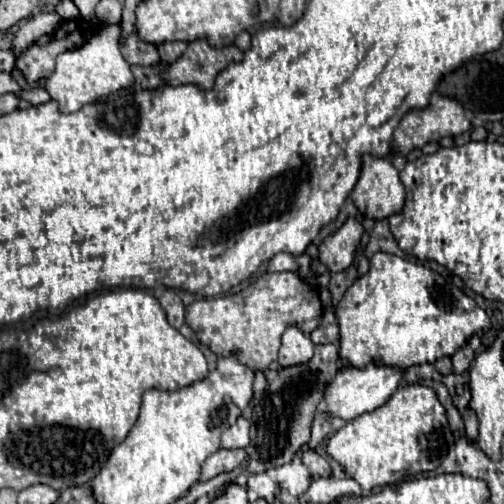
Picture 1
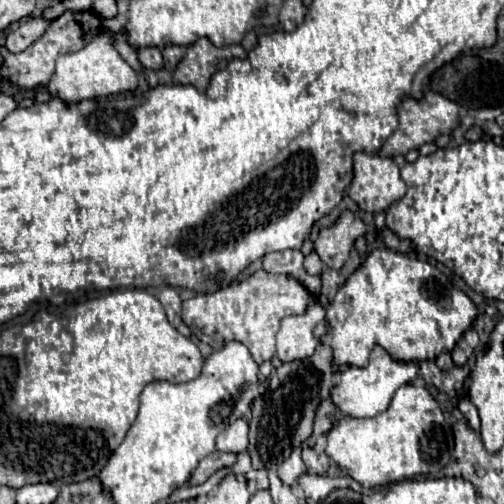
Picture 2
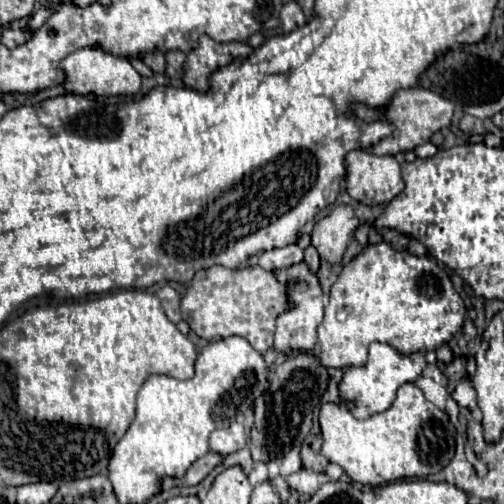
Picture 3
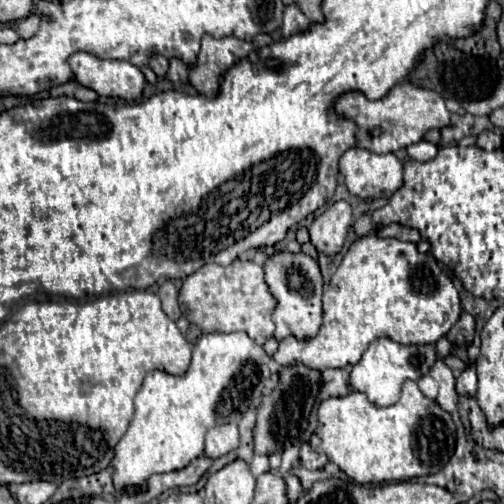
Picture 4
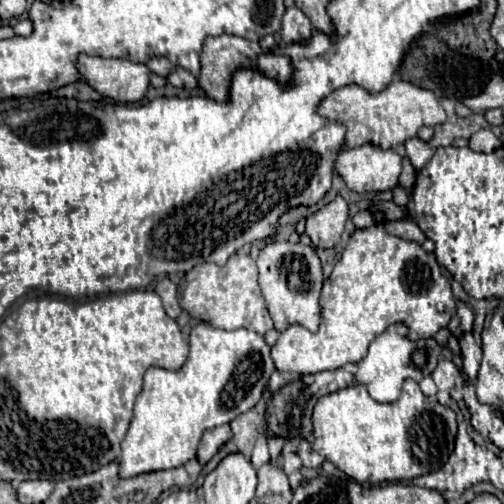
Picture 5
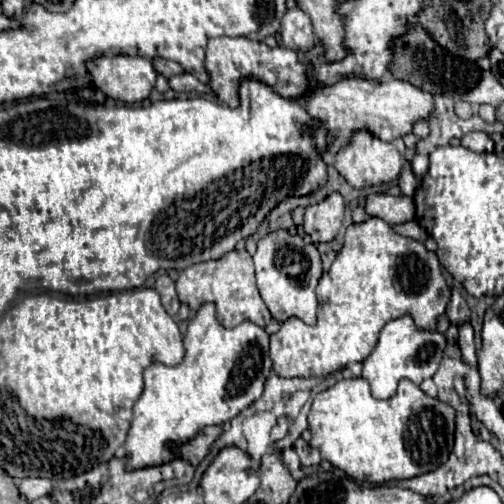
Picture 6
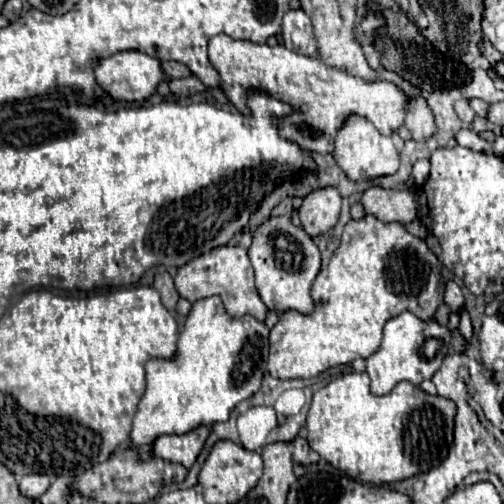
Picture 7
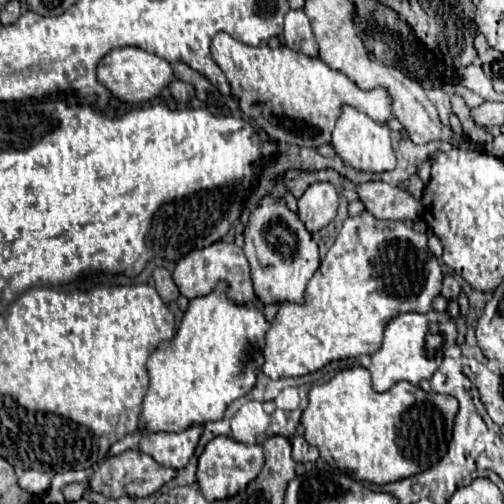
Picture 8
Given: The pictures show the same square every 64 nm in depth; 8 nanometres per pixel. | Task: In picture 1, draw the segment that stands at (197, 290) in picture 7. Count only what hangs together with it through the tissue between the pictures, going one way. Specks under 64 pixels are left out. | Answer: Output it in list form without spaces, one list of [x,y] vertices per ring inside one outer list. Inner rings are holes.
[[[264,272],[240,292],[196,300],[186,306],[186,324],[192,326],[198,340],[214,354],[226,356],[234,350],[242,352],[242,362],[254,370],[266,370],[278,358],[280,338],[286,326],[298,324],[304,332],[312,332],[322,316],[318,290],[300,280],[294,272]]]

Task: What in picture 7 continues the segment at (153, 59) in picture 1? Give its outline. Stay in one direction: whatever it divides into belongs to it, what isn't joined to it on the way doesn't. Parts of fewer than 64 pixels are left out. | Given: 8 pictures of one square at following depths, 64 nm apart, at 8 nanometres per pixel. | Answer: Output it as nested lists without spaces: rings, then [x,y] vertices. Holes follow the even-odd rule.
[[[162,62],[162,68],[166,72],[168,78],[184,78],[184,76],[192,76],[190,68],[180,64],[180,62]]]

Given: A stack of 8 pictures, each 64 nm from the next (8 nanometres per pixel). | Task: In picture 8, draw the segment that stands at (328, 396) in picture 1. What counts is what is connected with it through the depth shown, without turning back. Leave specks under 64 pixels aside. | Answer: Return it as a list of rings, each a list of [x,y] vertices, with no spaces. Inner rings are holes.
[[[430,310],[426,314],[418,312],[406,312],[398,314],[392,318],[384,330],[384,342],[382,348],[372,354],[372,364],[370,364],[370,374],[372,374],[372,386],[376,392],[386,392],[390,390],[396,382],[406,380],[410,384],[418,384],[420,380],[428,380],[436,368],[442,362],[442,352],[444,352],[444,342],[436,350],[426,348],[426,336],[428,334],[440,334],[444,342],[456,342],[458,330],[456,330],[456,320],[448,312],[436,312]]]

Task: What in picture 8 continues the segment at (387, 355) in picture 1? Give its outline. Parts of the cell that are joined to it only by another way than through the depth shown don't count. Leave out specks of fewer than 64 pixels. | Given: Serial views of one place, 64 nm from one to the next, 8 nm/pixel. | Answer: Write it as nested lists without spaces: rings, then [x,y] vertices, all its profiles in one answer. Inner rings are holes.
[[[368,210],[356,216],[348,216],[340,228],[336,242],[328,250],[320,268],[306,286],[304,302],[282,302],[272,328],[266,334],[264,346],[264,366],[262,372],[272,378],[304,376],[320,370],[332,360],[356,358],[362,354],[374,354],[382,344],[382,334],[386,324],[402,312],[428,312],[432,310],[432,300],[440,294],[442,270],[436,256],[428,250],[428,230],[416,232],[410,224],[400,220],[380,220]]]

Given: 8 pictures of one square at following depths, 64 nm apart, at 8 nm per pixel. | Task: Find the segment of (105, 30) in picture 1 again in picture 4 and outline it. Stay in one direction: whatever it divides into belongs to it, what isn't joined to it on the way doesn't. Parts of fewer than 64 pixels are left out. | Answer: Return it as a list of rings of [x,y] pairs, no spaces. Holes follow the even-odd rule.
[[[88,52],[70,56],[74,78],[100,96],[136,100],[142,96],[146,78],[142,70],[126,60],[102,60]]]

